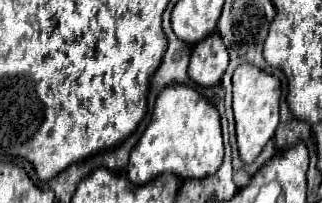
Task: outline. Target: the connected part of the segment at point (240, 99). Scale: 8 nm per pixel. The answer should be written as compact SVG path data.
M242 64L234 70L232 76L232 94L234 94L234 118L236 118L236 136L238 136L238 150L244 164L252 164L254 158L262 152L266 142L274 136L278 126L278 100L280 100L280 80L264 70Z

